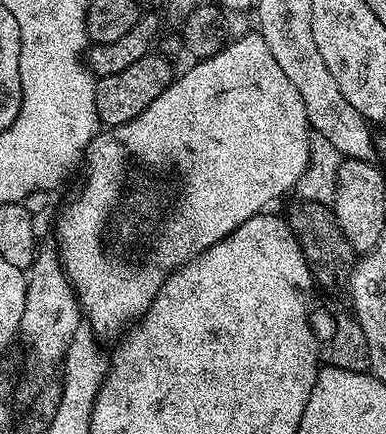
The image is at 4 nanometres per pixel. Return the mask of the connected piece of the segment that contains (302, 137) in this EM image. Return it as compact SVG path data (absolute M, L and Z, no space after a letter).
M257 32L251 34L243 34L239 39L228 41L223 49L217 51L212 58L205 58L196 61L195 66L191 66L183 75L176 77L169 88L165 88L165 92L161 92L161 96L157 96L157 100L153 100L153 104L149 104L149 108L145 108L145 112L141 112L141 116L137 116L133 120L129 120L120 126L113 126L104 129L102 132L95 135L92 142L87 145L87 152L85 155L85 163L87 162L87 183L79 190L79 195L68 204L63 210L63 215L59 218L59 242L57 241L57 249L60 253L63 269L66 270L68 278L71 279L71 285L74 286L76 295L79 300L79 309L85 315L85 322L88 327L100 339L111 338L122 335L140 316L147 311L151 301L155 299L157 292L163 287L163 282L169 277L172 272L179 269L190 260L195 258L201 252L205 252L213 244L222 242L224 238L230 238L231 234L241 224L245 224L245 220L249 220L254 214L264 213L268 209L270 202L278 200L282 194L290 195L294 191L297 180L301 180L301 176L307 171L309 164L309 140L312 136L311 125L305 116L305 104L301 100L301 95L297 93L297 88L293 88L293 84L289 84L289 76L285 76L285 72L281 72L281 68L277 65L277 60L273 60L273 52L269 52L269 44L265 44L265 40Z

